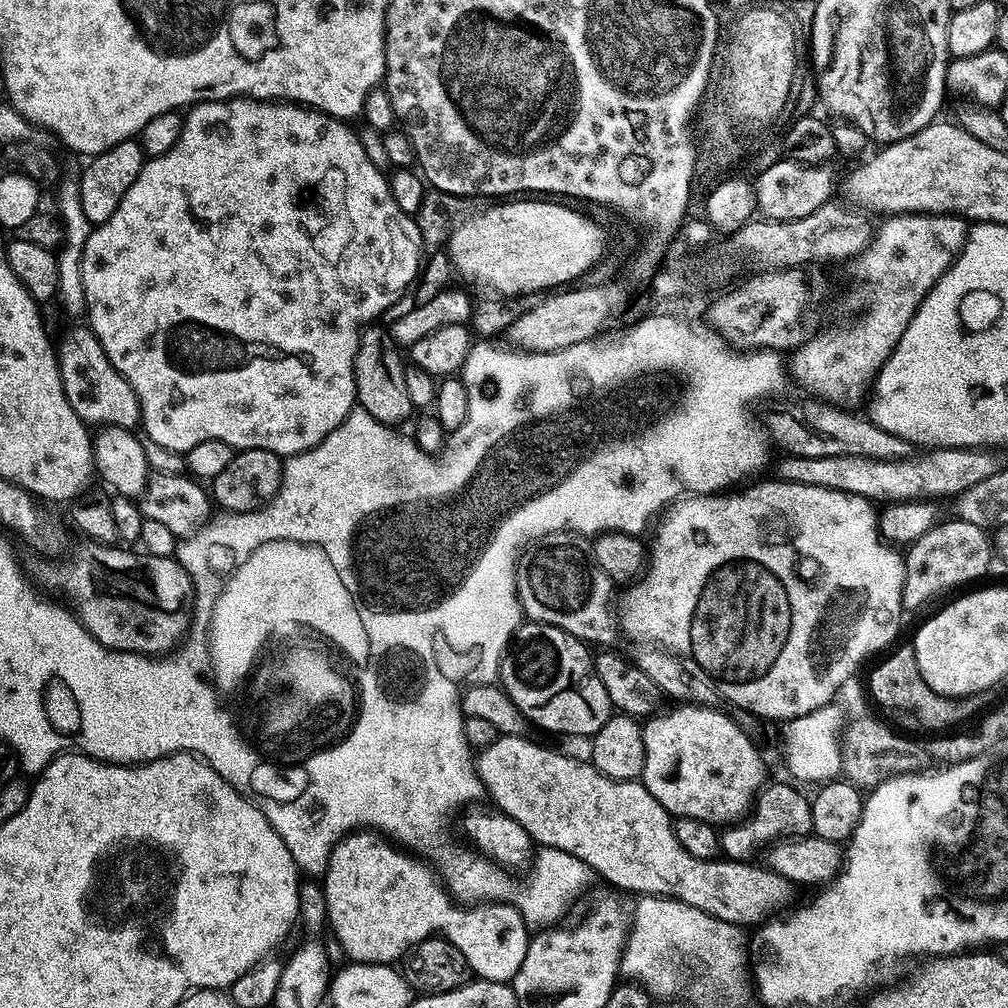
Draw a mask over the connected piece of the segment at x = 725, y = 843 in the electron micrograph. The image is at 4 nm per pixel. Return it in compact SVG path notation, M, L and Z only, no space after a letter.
M770 784L761 787L751 815L720 832L720 850L727 859L747 861L754 857L752 855L760 847L763 849L781 838L799 838L812 832L812 805L809 797L804 797L798 789L788 784Z

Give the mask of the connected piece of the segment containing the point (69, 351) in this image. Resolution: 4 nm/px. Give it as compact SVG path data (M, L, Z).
M87 327L80 328L64 344L64 356L59 357L60 379L64 382L64 393L70 406L85 425L111 428L135 429L141 423L140 399L122 373L108 361L104 347L95 332Z

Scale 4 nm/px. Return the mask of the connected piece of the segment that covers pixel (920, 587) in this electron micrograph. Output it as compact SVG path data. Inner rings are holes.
M953 518L953 520L948 521L946 524L943 524L943 522L937 523L935 526L929 528L927 532L923 532L921 536L917 536L915 539L913 539L910 546L912 546L912 549L909 550L908 556L906 552L906 555L902 560L904 566L904 606L905 609L908 610L912 610L912 608L920 608L923 606L923 604L930 603L935 596L940 596L943 594L943 592L950 591L951 588L961 587L960 589L963 589L965 586L968 586L963 586L963 584L968 584L971 582L971 580L982 579L983 576L987 574L988 567L990 567L992 564L992 556L994 560L994 544L990 539L989 533L985 531L985 529L974 526L970 522L966 522L965 520L961 520L959 518Z

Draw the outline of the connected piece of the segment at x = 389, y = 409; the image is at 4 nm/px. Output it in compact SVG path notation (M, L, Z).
M368 326L361 331L360 345L356 355L356 399L380 424L400 426L408 415L414 412L410 396L406 392L403 378L405 365L400 362L398 345L383 327Z

